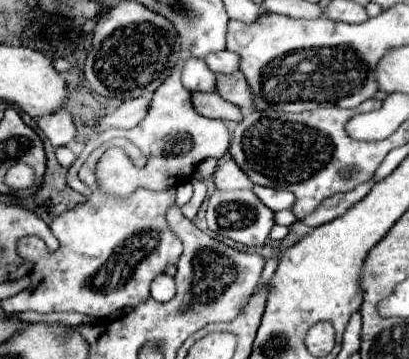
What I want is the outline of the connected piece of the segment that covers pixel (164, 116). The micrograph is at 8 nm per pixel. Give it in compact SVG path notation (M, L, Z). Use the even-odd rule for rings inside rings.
M175 69L165 81L163 85L153 93L153 99L149 103L149 111L147 111L147 117L133 129L129 131L123 131L123 129L109 129L105 133L101 133L97 139L91 139L87 141L83 153L77 157L77 161L69 167L69 173L67 173L67 183L69 187L73 187L75 191L79 191L81 195L89 195L91 189L79 181L77 177L77 171L79 167L85 163L85 159L89 157L89 153L113 139L113 137L127 137L131 143L135 143L143 155L147 157L147 165L145 165L145 171L149 175L147 179L147 189L151 191L163 191L167 187L177 187L179 181L187 179L191 171L195 171L195 167L209 159L209 157L215 157L215 159L221 159L225 155L225 149L229 149L229 131L227 131L227 125L225 121L219 121L219 119L207 119L207 117L201 117L195 113L193 109L193 103L191 103L191 93L181 85L181 79L179 79L179 71ZM191 139L191 149L181 149L189 143Z

